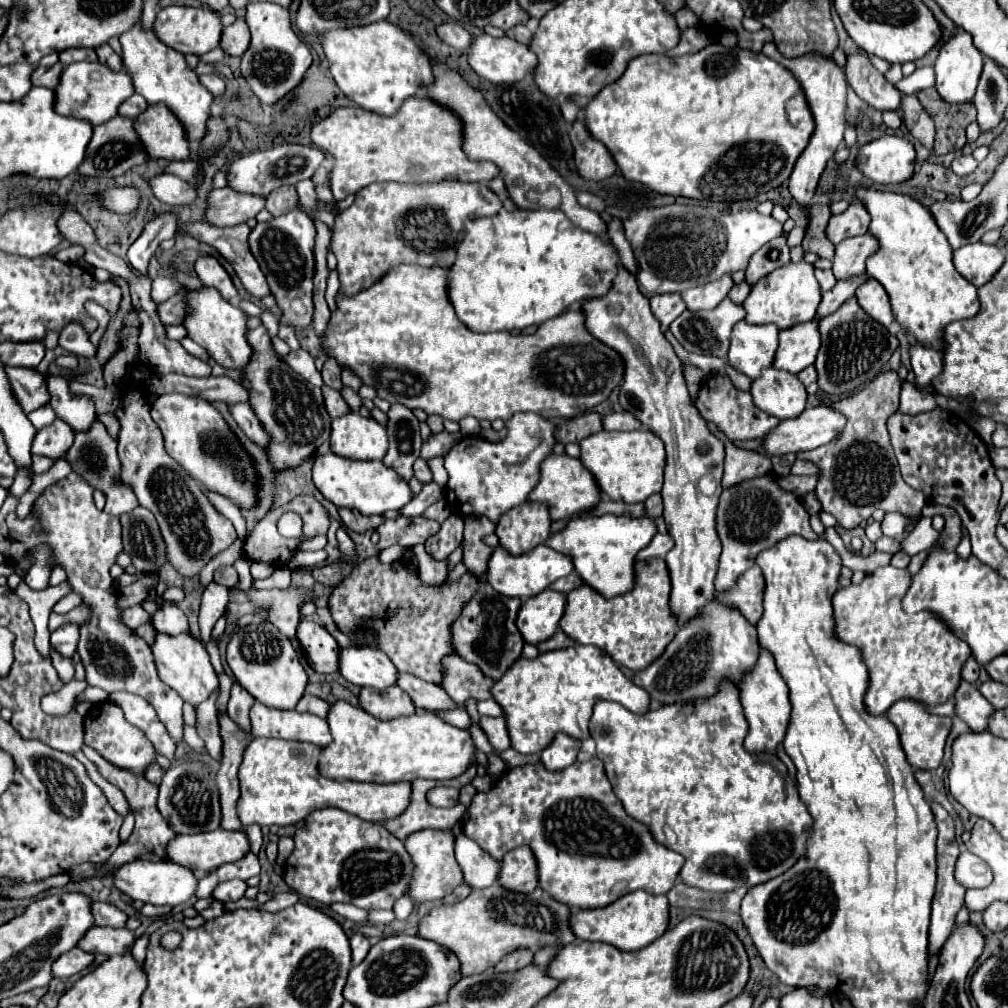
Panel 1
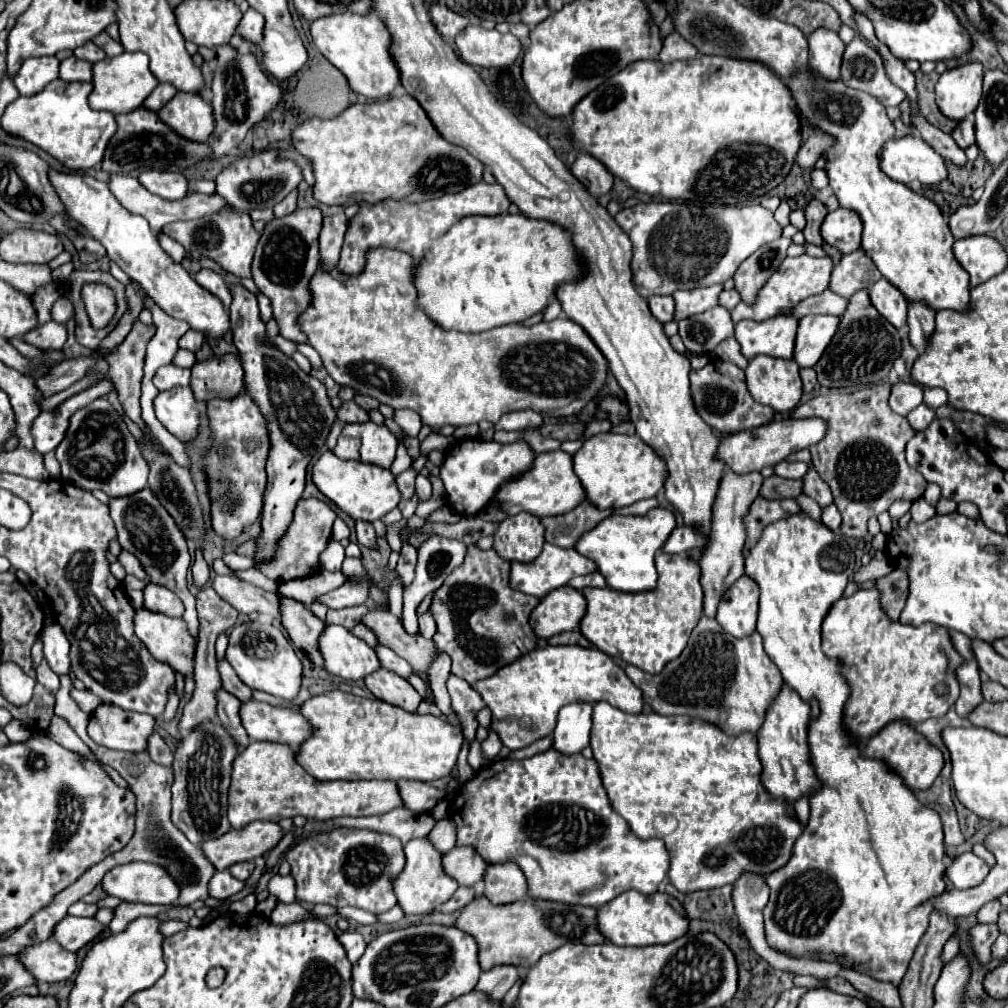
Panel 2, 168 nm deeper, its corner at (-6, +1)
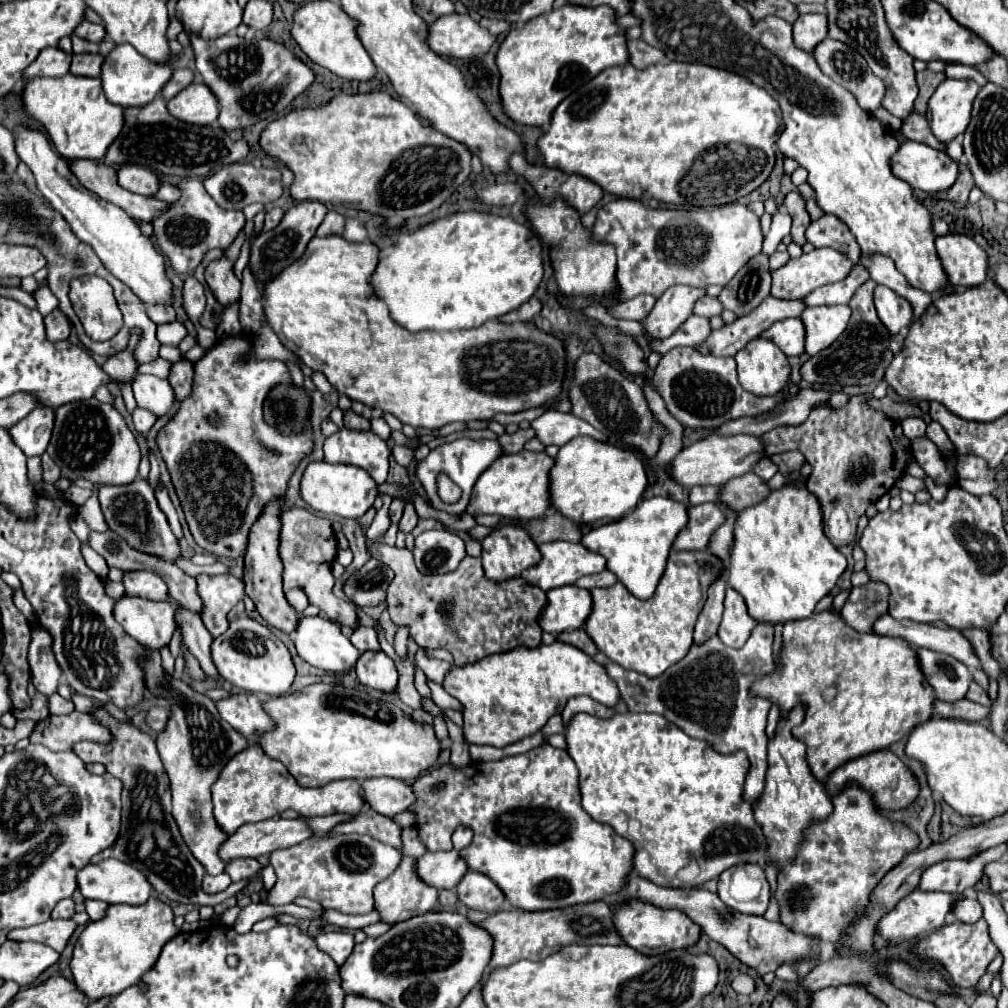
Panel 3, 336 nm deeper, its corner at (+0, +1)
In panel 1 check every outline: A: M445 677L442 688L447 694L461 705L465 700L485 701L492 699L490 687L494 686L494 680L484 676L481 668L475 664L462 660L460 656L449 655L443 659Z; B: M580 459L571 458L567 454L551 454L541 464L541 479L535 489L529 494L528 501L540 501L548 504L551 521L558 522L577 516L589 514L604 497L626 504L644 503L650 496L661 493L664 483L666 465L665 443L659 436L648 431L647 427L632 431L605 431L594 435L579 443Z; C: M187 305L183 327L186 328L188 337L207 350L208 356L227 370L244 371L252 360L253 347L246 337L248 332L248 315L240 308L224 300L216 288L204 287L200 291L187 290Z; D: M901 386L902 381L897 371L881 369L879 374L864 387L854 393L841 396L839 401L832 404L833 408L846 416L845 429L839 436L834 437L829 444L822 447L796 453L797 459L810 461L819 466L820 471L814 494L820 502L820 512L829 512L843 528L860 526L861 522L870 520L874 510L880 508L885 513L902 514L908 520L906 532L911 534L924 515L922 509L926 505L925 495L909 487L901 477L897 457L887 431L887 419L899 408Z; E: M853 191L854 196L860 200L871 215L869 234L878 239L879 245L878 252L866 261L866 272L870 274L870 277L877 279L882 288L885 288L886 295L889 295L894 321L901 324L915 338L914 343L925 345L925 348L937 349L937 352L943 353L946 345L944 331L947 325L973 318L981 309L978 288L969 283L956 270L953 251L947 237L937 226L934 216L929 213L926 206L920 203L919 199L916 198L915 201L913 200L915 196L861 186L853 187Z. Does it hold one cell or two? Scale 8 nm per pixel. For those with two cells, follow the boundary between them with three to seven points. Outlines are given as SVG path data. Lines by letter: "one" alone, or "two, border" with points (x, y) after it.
A: one
B: two, border (580, 458), (582, 465), (592, 475), (604, 496)
C: one
D: one
E: one

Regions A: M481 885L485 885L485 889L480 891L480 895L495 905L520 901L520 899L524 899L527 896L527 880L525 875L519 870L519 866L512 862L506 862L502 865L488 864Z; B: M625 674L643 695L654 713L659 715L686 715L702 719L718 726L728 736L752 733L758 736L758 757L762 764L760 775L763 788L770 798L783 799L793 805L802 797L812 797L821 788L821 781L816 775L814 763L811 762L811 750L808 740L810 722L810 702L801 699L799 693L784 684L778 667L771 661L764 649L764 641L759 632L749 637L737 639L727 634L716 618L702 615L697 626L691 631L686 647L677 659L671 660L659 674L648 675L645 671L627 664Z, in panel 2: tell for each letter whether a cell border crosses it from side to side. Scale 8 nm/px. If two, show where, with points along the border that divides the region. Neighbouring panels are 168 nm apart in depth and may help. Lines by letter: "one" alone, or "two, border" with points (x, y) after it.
A: one
B: two, border (783, 683), (780, 691), (765, 713), (764, 720), (757, 732), (758, 735)

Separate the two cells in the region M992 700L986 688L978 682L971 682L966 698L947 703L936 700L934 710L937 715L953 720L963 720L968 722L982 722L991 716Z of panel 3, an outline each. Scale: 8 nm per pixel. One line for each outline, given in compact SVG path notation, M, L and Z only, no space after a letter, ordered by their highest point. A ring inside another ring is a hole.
M971 682L971 685L967 691L966 698L975 703L980 703L980 705L985 705L986 707L992 707L991 696L986 688L983 688L978 684L978 682Z
M968 698L961 699L955 703L947 703L937 699L934 710L941 717L968 722L982 722L991 716L990 707L970 701Z

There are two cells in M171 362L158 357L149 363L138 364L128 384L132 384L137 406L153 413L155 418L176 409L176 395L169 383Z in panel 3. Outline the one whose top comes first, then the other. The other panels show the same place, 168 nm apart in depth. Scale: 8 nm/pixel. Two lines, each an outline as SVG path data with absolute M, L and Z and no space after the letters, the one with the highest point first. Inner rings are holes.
M159 356L158 359L154 359L154 361L149 363L138 364L137 370L132 373L132 378L130 378L127 383L133 384L135 379L140 378L140 375L153 375L158 379L168 380L171 368L171 362Z
M140 375L132 384L137 406L153 413L155 418L167 415L176 409L176 395L169 380L158 379L153 375Z

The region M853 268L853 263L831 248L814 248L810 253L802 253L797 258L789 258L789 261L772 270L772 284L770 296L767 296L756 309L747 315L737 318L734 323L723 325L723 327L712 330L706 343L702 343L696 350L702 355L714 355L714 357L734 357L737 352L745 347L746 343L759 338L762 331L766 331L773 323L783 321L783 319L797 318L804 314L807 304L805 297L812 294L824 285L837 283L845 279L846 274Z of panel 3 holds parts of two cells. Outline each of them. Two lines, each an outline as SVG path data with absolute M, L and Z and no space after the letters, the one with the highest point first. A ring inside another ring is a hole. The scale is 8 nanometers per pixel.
M814 248L810 253L802 253L797 258L789 258L785 265L772 270L770 296L777 299L805 300L812 291L845 279L851 268L853 268L853 263L850 259L834 249Z
M767 296L756 309L750 311L747 315L737 318L734 323L723 325L723 327L712 330L706 343L702 343L696 350L702 355L714 355L714 357L734 357L737 352L745 347L746 343L759 338L762 331L766 331L773 323L783 321L783 319L797 318L804 314L807 304L804 300L786 300Z

